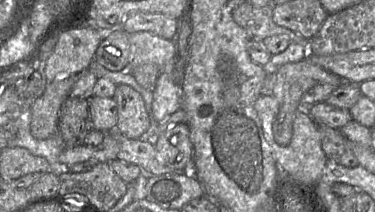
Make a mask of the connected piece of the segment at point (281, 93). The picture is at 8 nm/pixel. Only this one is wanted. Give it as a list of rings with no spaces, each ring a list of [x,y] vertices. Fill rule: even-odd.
[[[306,59],[287,63],[274,69],[274,84],[271,91],[279,104],[279,112],[273,122],[273,136],[277,144],[286,146],[292,138],[293,119],[304,92],[318,84],[339,87],[344,81]]]

